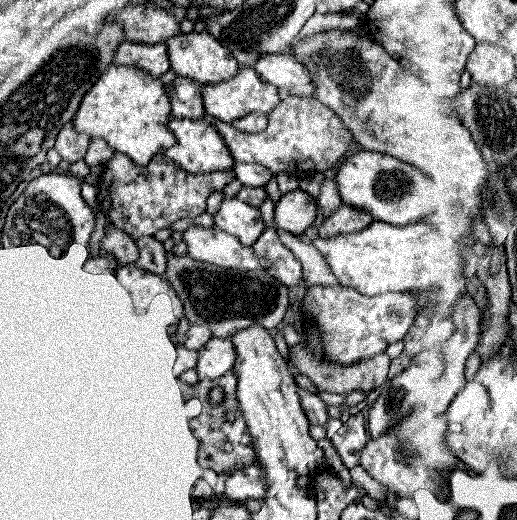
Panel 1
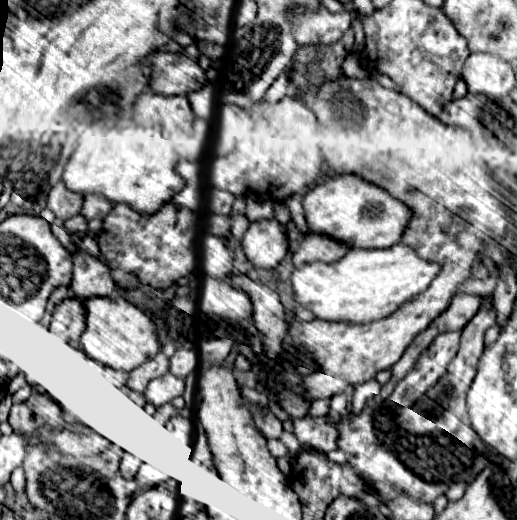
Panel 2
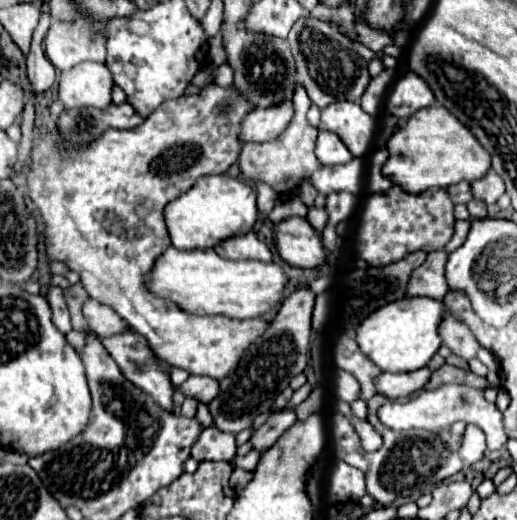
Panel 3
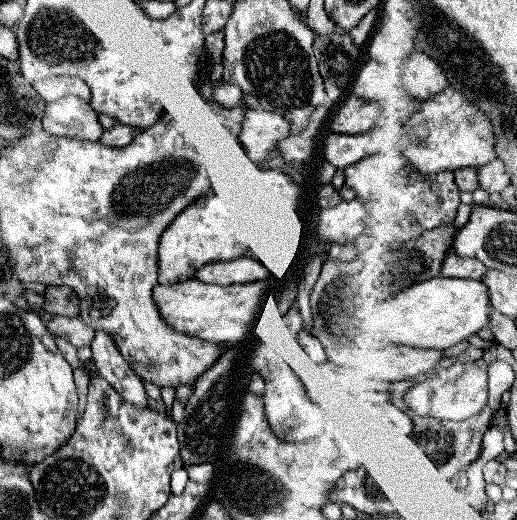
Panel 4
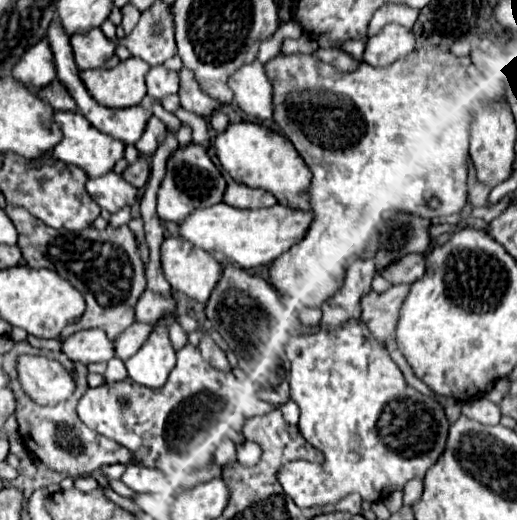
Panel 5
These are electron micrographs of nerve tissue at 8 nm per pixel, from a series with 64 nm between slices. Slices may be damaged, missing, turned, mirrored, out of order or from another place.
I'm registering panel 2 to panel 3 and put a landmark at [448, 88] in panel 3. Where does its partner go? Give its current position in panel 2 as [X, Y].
[120, 106]

